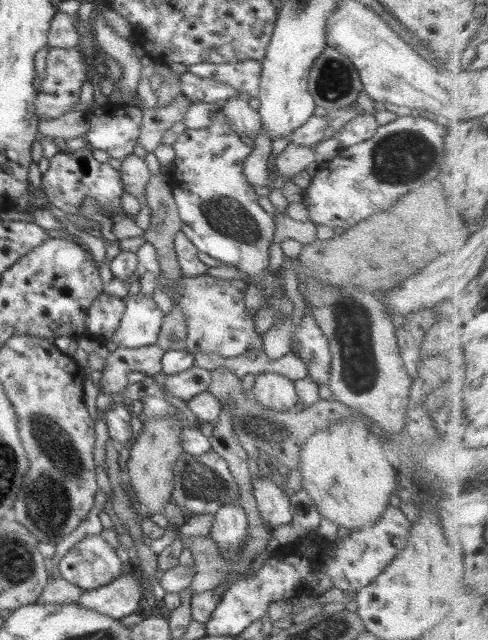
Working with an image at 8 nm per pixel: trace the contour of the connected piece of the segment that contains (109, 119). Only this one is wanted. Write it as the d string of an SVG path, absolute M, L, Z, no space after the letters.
M100 106L86 116L90 129L86 139L93 149L103 150L112 158L123 160L134 153L140 139L143 110L125 106L124 110L107 114Z

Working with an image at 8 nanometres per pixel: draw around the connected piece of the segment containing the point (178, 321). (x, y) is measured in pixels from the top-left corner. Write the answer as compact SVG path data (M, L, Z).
M180 303L164 315L157 345L162 350L186 350L187 322Z

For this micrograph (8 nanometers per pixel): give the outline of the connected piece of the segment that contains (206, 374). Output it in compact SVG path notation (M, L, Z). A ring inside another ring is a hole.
M198 366L178 374L166 375L166 389L172 396L189 401L193 396L207 390L211 384L211 372Z

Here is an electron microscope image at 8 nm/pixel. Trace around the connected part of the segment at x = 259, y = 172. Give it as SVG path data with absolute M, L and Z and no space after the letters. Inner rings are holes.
M261 128L262 132L258 132L254 136L254 149L243 162L243 175L247 181L253 186L266 186L270 181L268 171L268 158L272 157L271 142L266 136L266 129Z

